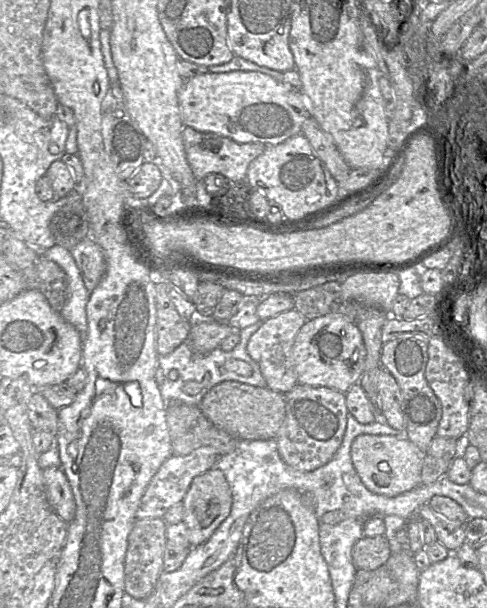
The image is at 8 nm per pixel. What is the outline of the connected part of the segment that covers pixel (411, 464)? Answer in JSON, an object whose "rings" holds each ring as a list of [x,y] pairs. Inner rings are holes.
{"rings":[[[358,435],[351,445],[353,466],[362,483],[375,494],[394,497],[421,484],[424,453],[409,439],[392,435]]]}

